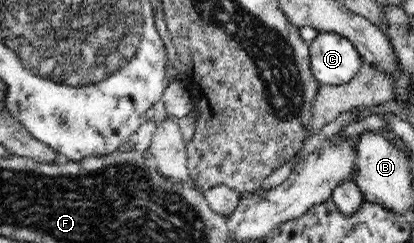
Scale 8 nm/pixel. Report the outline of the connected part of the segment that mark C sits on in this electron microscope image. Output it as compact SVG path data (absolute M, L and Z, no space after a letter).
M318 32L309 48L312 73L320 85L346 84L360 71L360 53L340 33Z

